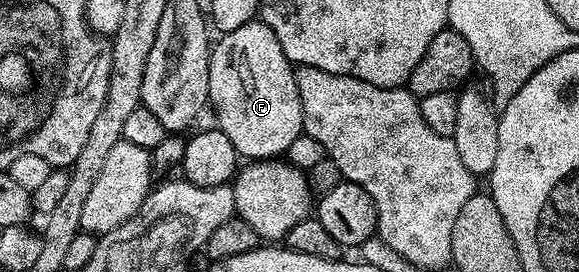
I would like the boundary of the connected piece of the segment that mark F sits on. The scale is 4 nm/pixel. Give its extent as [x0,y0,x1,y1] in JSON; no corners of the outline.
[208,19,304,159]

